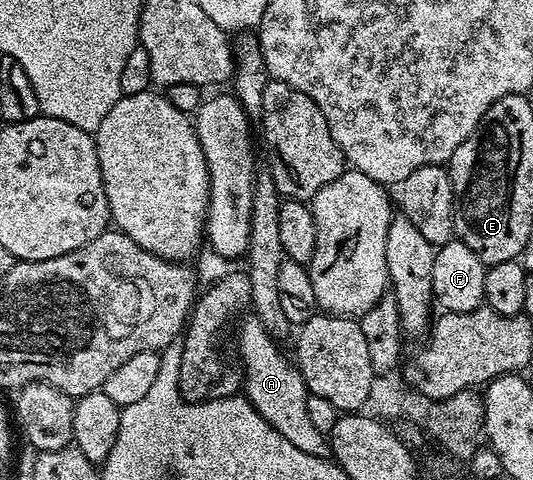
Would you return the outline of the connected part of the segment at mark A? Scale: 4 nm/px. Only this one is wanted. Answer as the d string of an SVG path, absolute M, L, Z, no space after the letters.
M253 316L241 319L242 327L238 330L238 354L242 357L241 377L244 379L244 397L288 440L300 448L300 452L308 452L308 456L330 458L332 451L327 435L320 433L308 416L308 391L306 381L293 361L286 359L279 343L264 328L264 324Z

